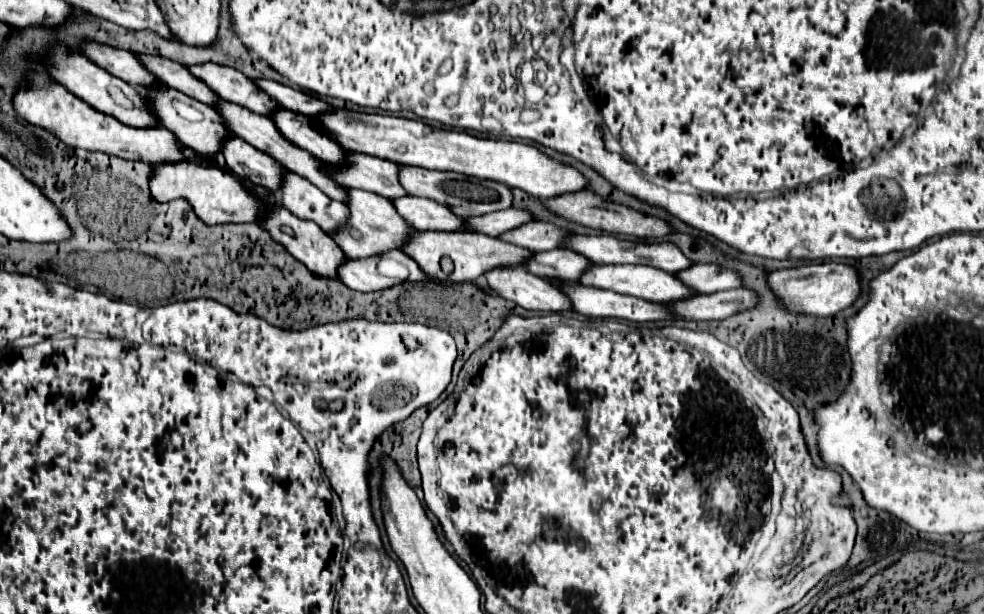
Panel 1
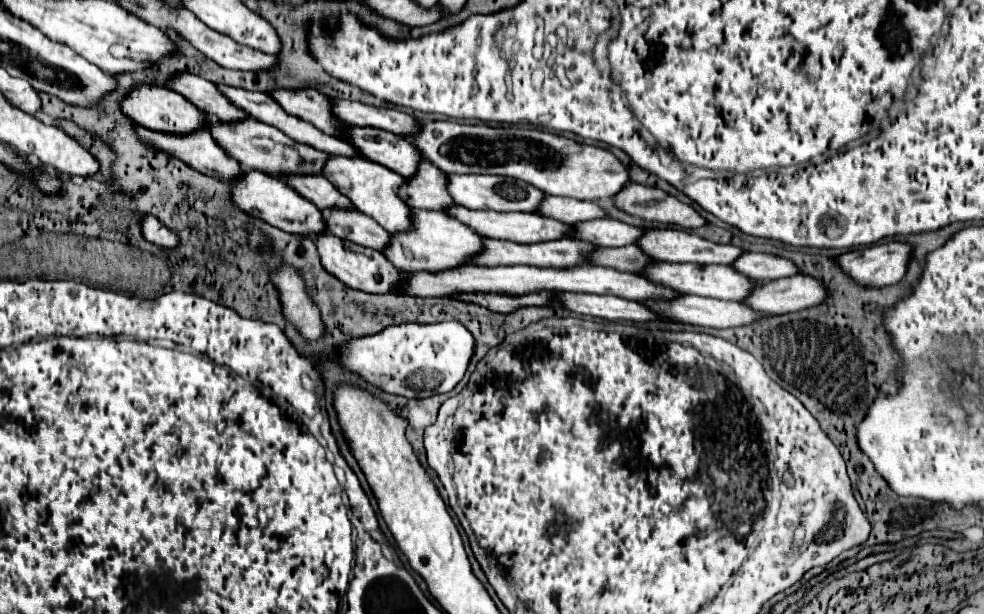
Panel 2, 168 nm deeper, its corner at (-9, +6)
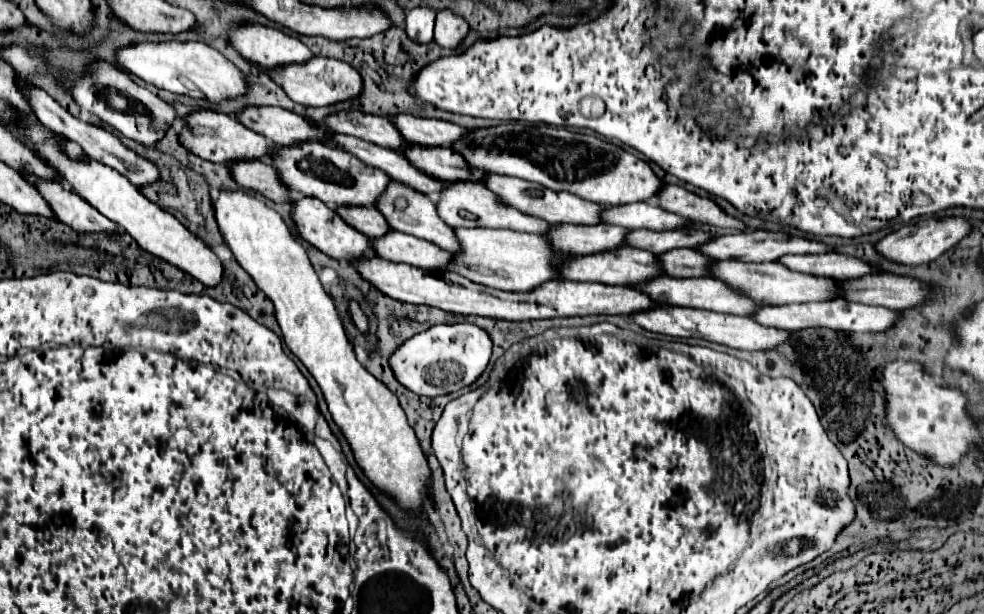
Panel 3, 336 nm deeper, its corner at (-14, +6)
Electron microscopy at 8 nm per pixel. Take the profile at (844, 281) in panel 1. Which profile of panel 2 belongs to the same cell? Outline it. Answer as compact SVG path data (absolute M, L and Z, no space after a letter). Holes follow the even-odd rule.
M889 242L865 246L835 258L835 264L857 284L865 288L885 288L897 284L909 262L909 244Z

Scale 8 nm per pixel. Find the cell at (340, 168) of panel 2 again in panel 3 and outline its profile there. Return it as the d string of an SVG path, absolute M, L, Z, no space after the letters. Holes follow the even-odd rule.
M394 180L394 188L390 188L390 192L386 192L386 200L382 200L382 204L378 204L378 210L386 216L388 224L404 234L412 234L412 236L422 236L424 240L434 240L434 244L438 244L440 248L446 248L448 252L460 252L460 242L454 234L454 228L450 228L446 222L442 222L442 218L436 212L436 206L432 204L432 200L426 194L420 194L418 190L410 190L410 186L396 182Z

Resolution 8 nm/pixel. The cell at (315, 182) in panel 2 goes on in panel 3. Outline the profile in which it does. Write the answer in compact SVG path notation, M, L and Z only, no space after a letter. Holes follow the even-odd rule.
M336 208L336 212L342 216L342 220L346 220L358 232L366 234L370 240L376 240L392 230L382 212L376 208Z

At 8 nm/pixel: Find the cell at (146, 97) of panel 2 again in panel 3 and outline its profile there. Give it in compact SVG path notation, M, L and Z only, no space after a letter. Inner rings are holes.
M200 110L188 116L186 124L190 124L190 128L182 130L180 140L188 150L192 150L196 156L204 160L218 162L218 164L232 164L232 162L246 162L246 160L266 160L276 154L276 146L268 144L264 136L256 134L254 130L248 130L244 124L240 124L238 120L226 114Z

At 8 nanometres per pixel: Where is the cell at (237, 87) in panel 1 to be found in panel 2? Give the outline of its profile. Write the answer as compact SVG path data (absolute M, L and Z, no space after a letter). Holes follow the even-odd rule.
M275 88L271 92L271 98L277 104L281 104L281 108L291 116L299 116L301 120L315 124L321 132L327 132L331 136L339 136L339 130L347 126L345 122L335 120L335 116L329 114L329 98L313 88L301 88L301 90Z

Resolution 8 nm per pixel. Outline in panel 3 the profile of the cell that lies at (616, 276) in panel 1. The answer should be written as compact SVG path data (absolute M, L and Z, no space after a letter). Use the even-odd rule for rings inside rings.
M722 260L712 266L714 278L726 280L730 286L754 296L754 300L762 300L764 304L792 304L792 302L826 302L842 296L840 280L826 276L802 274L786 268L780 262L762 262L762 264L746 264L738 260Z

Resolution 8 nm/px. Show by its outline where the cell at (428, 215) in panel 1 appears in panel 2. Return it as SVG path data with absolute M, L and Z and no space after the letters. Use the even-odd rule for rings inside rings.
M449 206L445 210L451 218L459 220L461 224L473 228L475 232L479 232L481 236L489 236L489 238L503 238L503 240L511 240L511 242L519 242L519 244L535 244L535 242L547 242L547 240L559 240L565 238L565 234L569 232L567 224L561 224L557 220L549 220L545 216L539 216L535 212L527 214L527 212L491 212L491 210L469 210L465 206Z

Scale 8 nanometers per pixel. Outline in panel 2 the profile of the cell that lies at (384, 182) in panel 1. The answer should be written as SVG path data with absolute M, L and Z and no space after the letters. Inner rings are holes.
M421 160L417 172L397 188L397 196L401 196L401 200L405 200L411 208L445 210L453 204L453 200L445 192L445 182L441 176L445 174L437 166Z

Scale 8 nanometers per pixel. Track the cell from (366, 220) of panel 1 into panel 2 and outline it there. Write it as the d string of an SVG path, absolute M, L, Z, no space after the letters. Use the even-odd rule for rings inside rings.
M411 208L409 210L411 226L403 232L393 232L389 244L381 250L385 258L401 270L427 270L437 272L445 268L463 266L467 258L477 254L481 250L481 236L473 232L471 228L465 228L465 224L453 220L451 216L445 216L437 210L423 210L423 208Z

